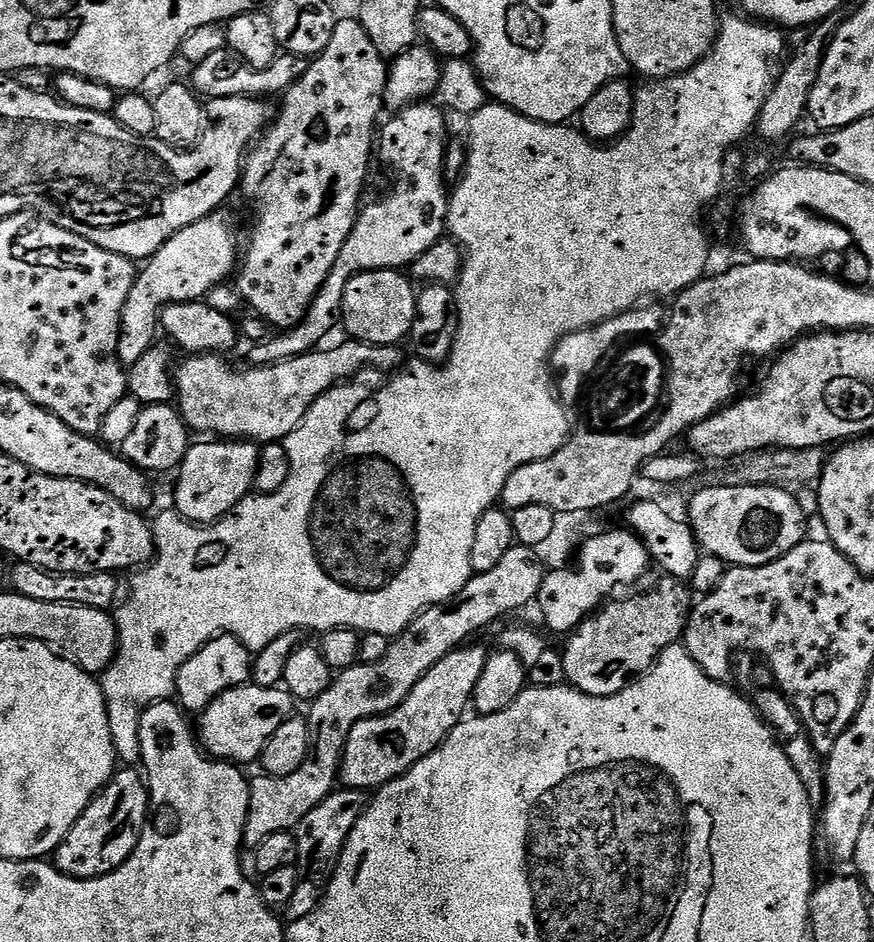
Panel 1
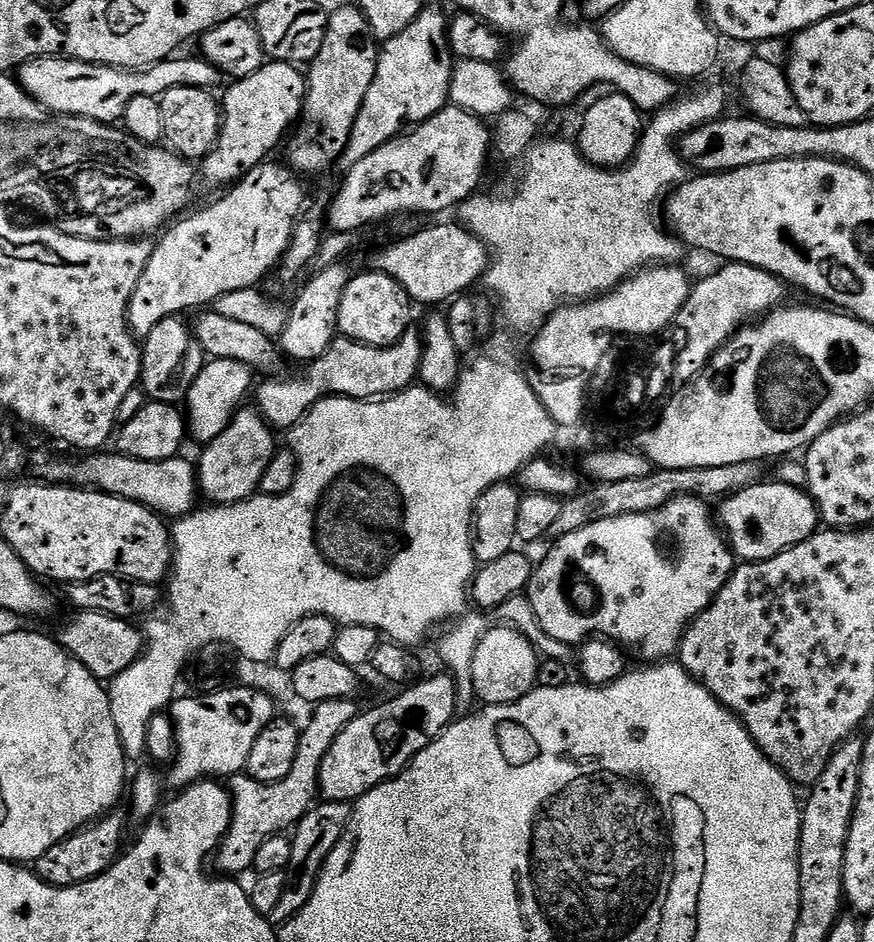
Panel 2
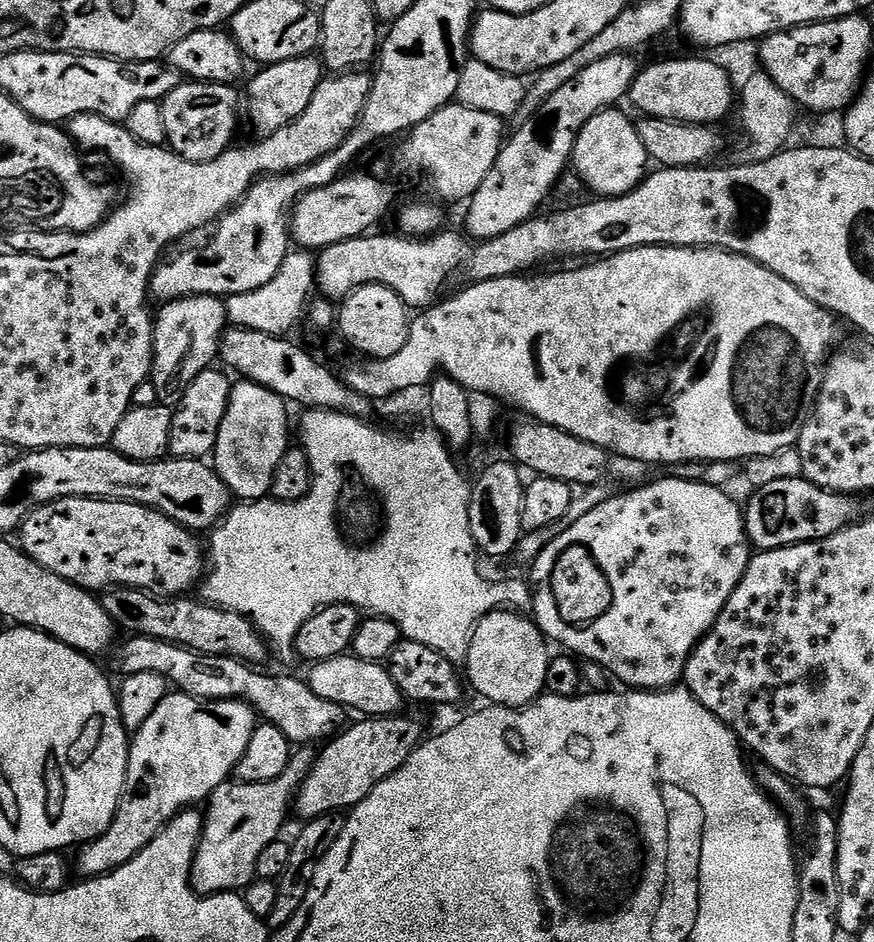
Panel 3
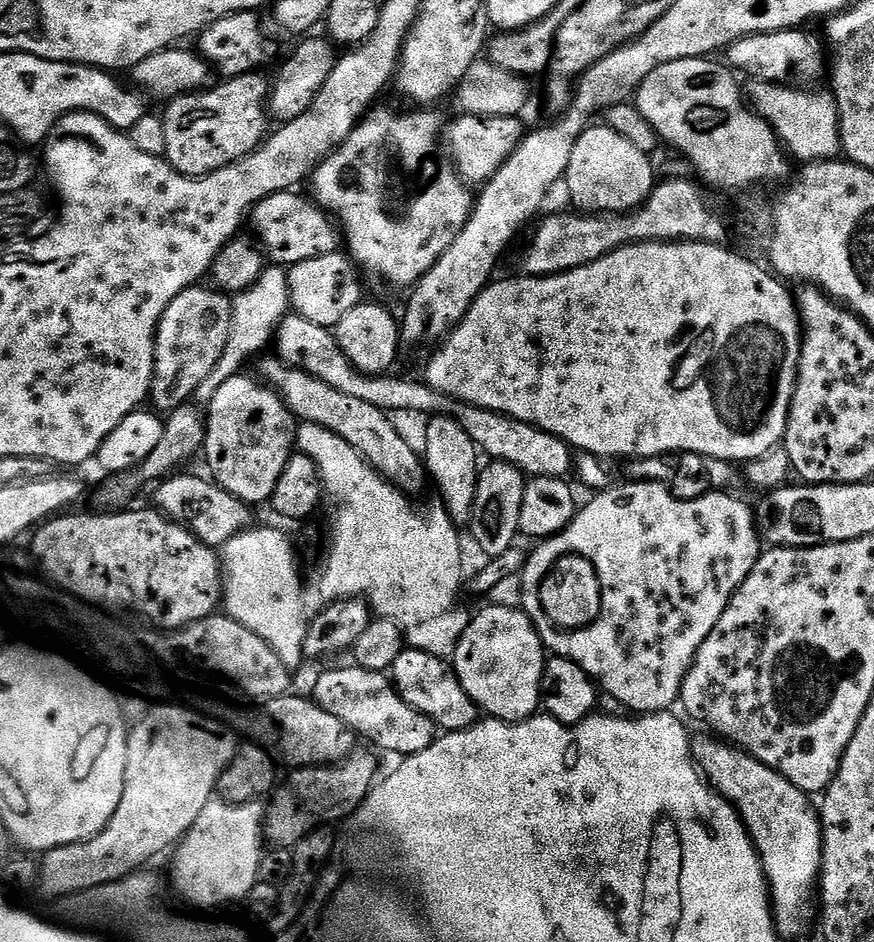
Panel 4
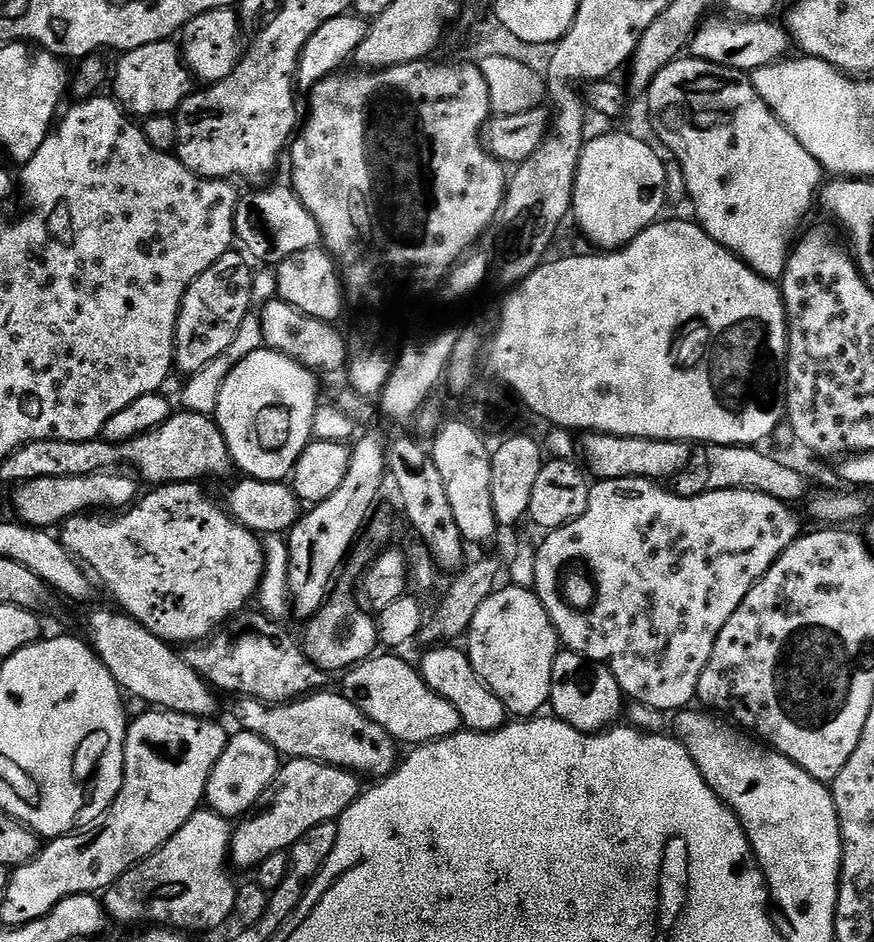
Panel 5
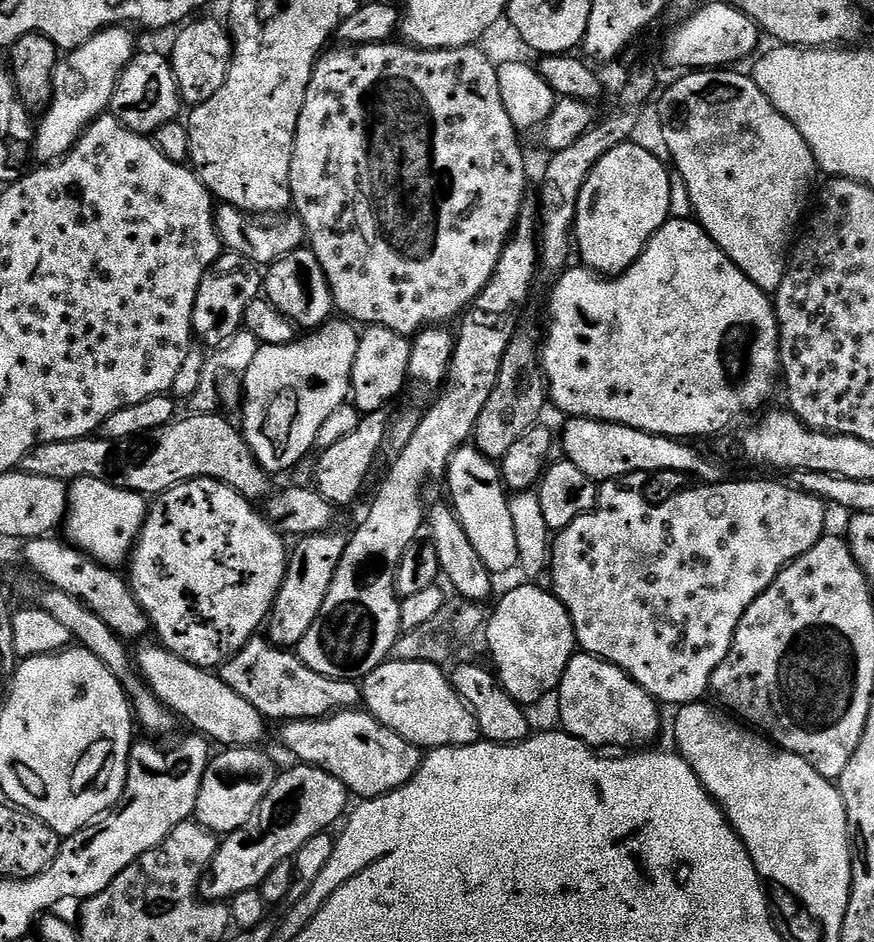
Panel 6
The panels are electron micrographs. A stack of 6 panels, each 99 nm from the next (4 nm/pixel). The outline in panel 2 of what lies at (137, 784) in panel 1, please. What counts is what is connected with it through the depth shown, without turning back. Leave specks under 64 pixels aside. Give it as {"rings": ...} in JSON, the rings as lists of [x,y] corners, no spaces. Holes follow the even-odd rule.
{"rings":[[[113,810],[89,824],[88,827],[81,828],[73,836],[67,836],[63,842],[46,850],[42,858],[35,860],[36,875],[55,888],[69,888],[100,876],[122,855],[122,849],[125,847],[124,827],[127,826],[129,820],[129,817],[125,816],[120,813],[120,810]]]}

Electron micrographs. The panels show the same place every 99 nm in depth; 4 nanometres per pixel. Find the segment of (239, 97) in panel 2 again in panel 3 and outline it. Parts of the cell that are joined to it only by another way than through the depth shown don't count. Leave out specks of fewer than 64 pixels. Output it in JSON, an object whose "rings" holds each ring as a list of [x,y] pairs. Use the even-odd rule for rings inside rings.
{"rings":[[[315,55],[299,56],[286,62],[269,64],[259,71],[248,84],[248,116],[260,134],[277,132],[282,130],[282,126],[294,122],[294,118],[310,106],[310,98],[314,98],[314,90],[318,90],[322,79],[322,64]]]}

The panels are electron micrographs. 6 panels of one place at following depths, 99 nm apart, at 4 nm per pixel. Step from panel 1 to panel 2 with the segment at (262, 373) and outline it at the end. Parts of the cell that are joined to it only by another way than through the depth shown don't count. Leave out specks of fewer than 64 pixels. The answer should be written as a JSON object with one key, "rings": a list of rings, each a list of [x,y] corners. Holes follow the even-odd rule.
{"rings":[[[409,326],[406,334],[388,348],[366,346],[357,340],[337,338],[322,354],[322,358],[305,363],[297,376],[286,380],[268,380],[257,387],[254,400],[260,403],[258,412],[273,429],[291,430],[304,419],[306,413],[325,396],[349,396],[355,400],[387,398],[417,383],[420,359],[424,357],[424,342],[421,333]]]}

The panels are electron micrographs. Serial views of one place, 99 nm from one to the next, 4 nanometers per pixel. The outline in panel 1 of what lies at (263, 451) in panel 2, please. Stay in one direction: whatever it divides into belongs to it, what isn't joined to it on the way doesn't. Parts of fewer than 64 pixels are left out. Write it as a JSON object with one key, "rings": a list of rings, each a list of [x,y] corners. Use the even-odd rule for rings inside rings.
{"rings":[[[224,438],[219,442],[212,443],[216,444],[193,443],[189,447],[186,458],[180,464],[178,475],[175,477],[175,479],[177,478],[175,511],[179,512],[188,523],[197,526],[215,524],[223,516],[231,514],[237,504],[241,504],[250,495],[256,483],[260,448],[255,443],[231,438]]]}

